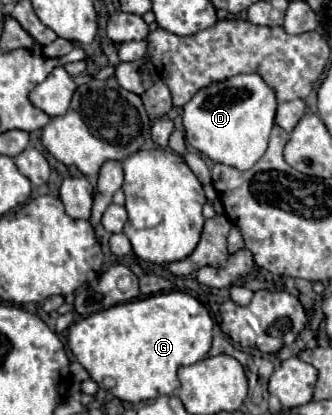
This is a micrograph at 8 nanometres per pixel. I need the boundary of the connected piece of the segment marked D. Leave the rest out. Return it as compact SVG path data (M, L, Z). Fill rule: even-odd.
M237 74L201 88L183 108L185 140L189 146L219 164L249 170L267 150L275 124L277 98L259 74Z

